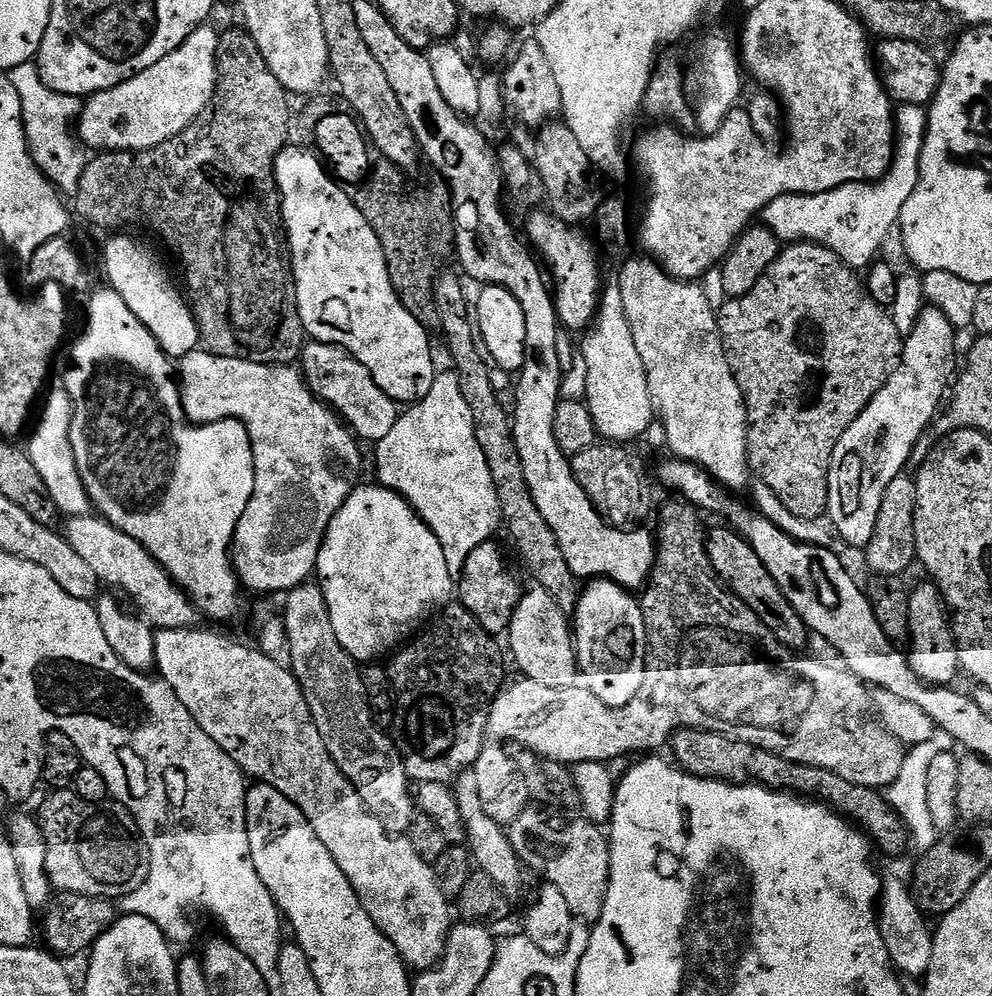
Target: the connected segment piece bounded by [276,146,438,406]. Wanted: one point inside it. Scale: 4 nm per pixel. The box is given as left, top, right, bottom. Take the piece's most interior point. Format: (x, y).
(344, 287)

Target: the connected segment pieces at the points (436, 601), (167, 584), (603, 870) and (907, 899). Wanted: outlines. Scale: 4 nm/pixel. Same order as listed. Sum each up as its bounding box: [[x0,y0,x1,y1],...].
[[316,482,454,662],[66,515,198,629],[510,806,612,922],[878,876,936,977]]

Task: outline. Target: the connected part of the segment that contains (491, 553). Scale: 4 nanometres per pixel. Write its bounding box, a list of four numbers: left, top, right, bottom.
[458,539,525,634]

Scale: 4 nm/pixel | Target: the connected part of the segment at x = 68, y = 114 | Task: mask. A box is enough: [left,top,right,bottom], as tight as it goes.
[14,62,90,194]

